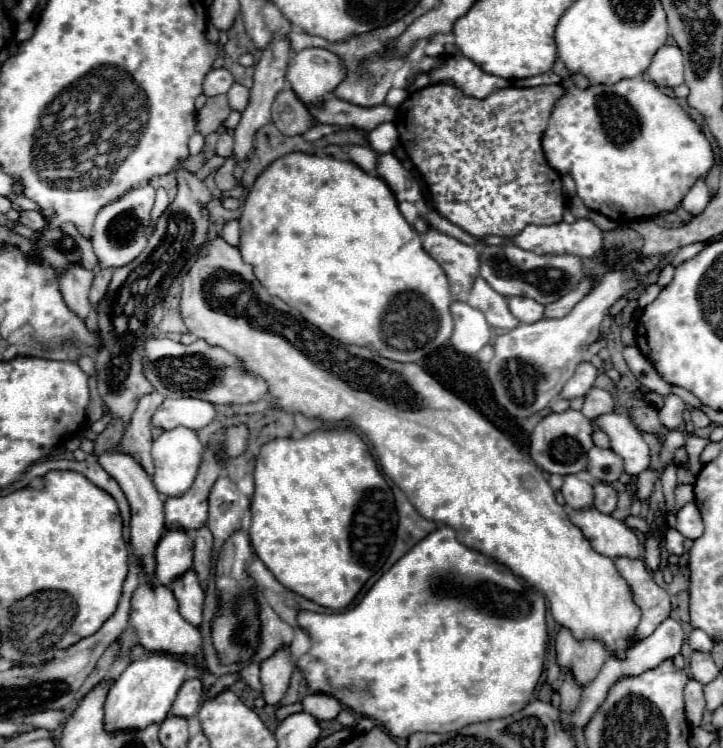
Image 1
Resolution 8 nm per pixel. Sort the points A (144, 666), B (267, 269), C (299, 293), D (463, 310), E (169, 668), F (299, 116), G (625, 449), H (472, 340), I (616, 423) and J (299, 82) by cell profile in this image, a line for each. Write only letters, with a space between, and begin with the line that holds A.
A E
B C
D H
F
G I
J

